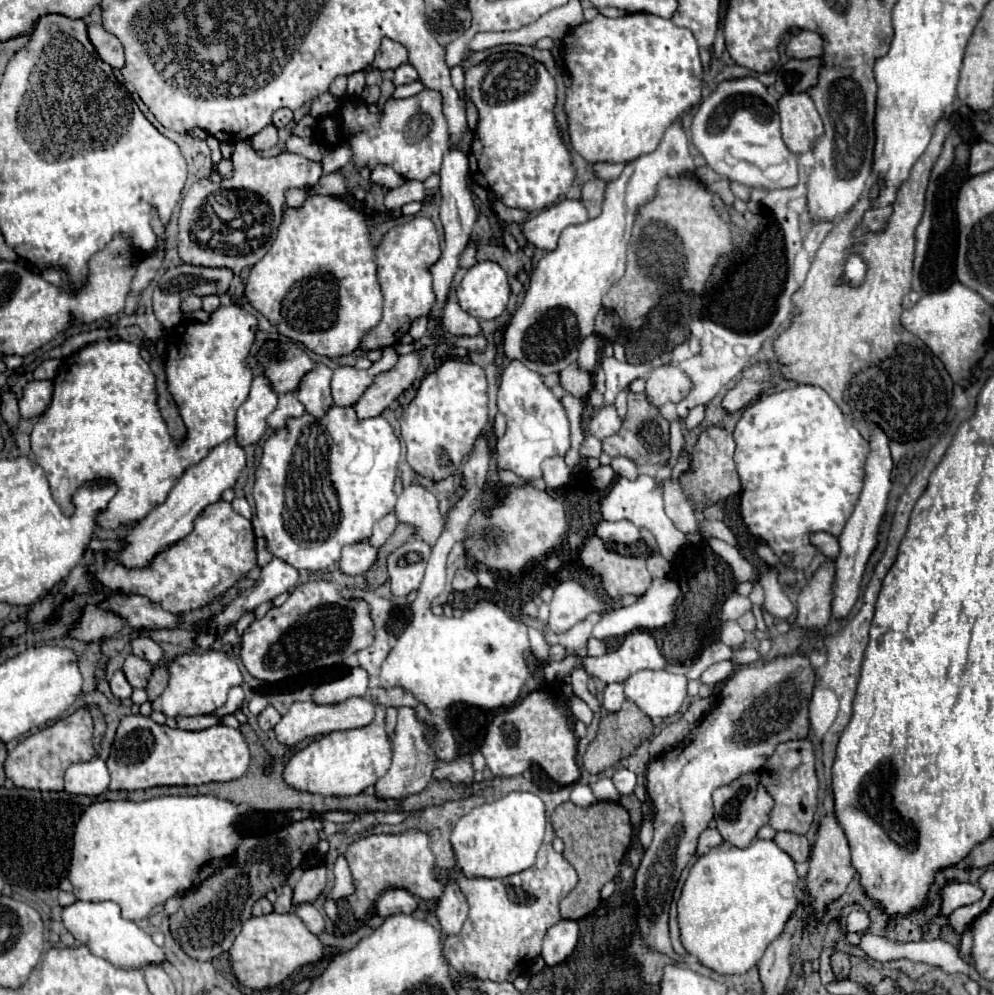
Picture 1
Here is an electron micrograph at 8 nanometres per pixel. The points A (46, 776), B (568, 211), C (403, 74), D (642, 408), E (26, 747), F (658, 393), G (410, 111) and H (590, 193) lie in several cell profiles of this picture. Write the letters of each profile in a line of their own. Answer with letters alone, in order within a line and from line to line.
A E
B
C
D
F
G
H

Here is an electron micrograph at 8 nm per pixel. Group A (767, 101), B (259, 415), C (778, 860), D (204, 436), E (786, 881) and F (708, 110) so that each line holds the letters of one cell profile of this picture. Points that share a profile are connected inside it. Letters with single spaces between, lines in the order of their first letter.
A F
B
C E
D

